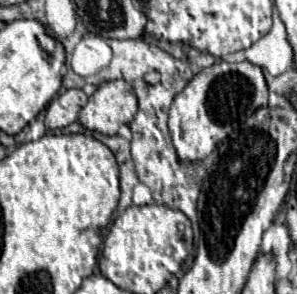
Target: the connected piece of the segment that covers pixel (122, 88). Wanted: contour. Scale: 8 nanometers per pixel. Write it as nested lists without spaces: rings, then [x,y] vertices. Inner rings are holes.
[[[108,81],[96,89],[80,111],[80,123],[102,135],[116,135],[138,111],[136,95],[126,81]]]

